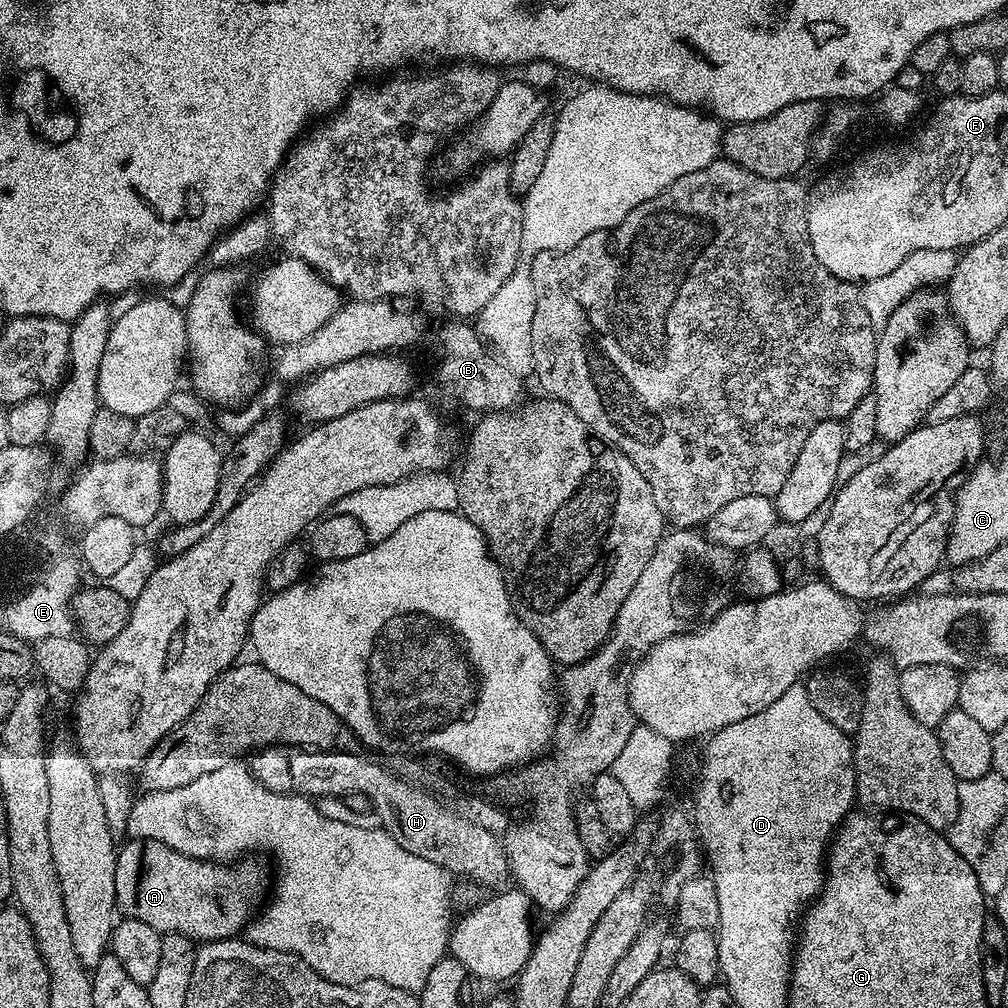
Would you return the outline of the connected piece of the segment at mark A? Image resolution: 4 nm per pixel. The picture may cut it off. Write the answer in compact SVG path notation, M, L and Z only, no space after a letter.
M129 839L117 851L114 870L116 907L127 919L146 922L155 932L177 932L189 936L194 942L227 940L249 923L248 911L252 908L252 896L248 893L248 872L244 868L232 868L231 863L215 860L195 860L157 840Z

